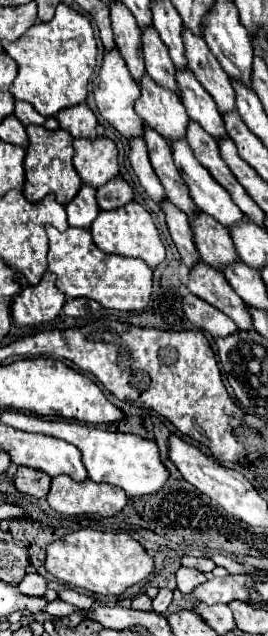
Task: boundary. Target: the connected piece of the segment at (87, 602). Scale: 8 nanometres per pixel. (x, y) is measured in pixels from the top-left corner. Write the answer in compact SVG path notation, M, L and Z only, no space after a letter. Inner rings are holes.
M65 588L65 590L61 590L59 592L59 598L63 600L63 602L69 602L69 604L73 604L73 606L77 606L77 608L91 608L93 606L93 602L95 602L95 596L89 596L89 594L81 594L81 592L77 592L77 590L69 590L69 588Z

